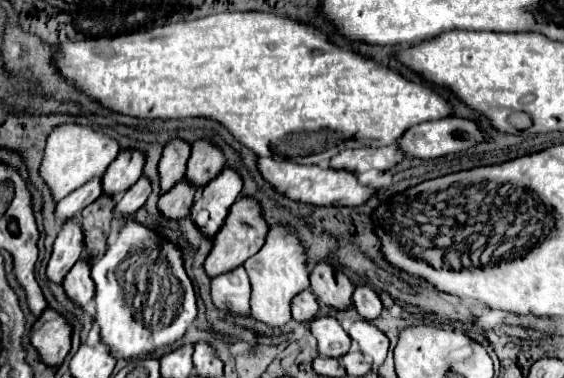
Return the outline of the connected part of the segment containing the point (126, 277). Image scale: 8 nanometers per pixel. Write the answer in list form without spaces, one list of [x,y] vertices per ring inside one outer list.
[[[127,220],[115,242],[93,262],[95,280],[95,322],[101,326],[101,340],[111,352],[123,358],[147,356],[179,340],[197,316],[197,296],[187,276],[183,250],[137,220]]]

